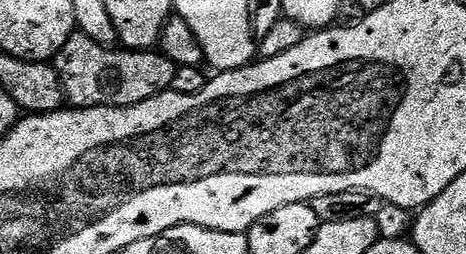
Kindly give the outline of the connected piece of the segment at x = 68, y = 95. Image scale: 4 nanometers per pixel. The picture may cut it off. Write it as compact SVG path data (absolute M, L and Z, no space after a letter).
M75 31L70 35L67 43L63 43L63 47L57 52L57 56L52 58L51 64L57 70L61 80L66 102L74 109L93 109L96 105L106 105L107 107L138 105L147 99L158 97L160 93L170 92L178 70L178 66L174 65L173 61L167 59L160 51L100 45L98 41L80 31Z

